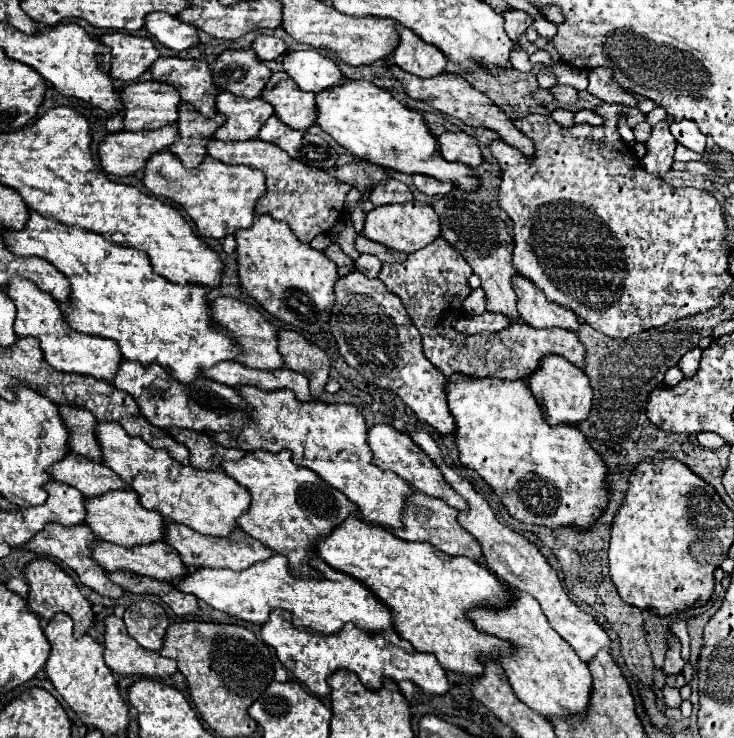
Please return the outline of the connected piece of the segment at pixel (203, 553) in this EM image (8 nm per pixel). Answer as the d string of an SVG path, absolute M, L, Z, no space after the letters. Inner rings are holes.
M169 522L169 532L165 534L165 542L171 544L179 556L183 558L187 568L229 568L229 570L245 570L255 562L267 560L269 556L273 556L275 552L261 544L259 540L253 540L251 536L247 536L243 530L237 530L233 536L229 538L215 538L215 536L205 536L199 532L193 532L189 526L183 524L173 524Z

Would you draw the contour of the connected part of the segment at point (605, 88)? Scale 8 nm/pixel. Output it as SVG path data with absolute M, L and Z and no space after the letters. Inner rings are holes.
M607 68L589 70L587 92L597 96L603 102L617 102L617 104L637 106L637 100L629 92L625 92L619 84L613 82L613 76L611 76L611 72Z

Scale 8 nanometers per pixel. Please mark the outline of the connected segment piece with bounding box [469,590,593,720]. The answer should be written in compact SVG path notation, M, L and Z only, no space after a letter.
M515 592L515 602L505 610L487 610L477 608L469 612L471 620L493 636L513 642L519 650L513 656L501 656L503 670L513 686L517 698L521 698L531 710L543 718L567 718L567 716L585 716L589 712L593 678L589 666L583 660L577 660L577 654L557 632L551 628L547 616L533 596L525 592Z

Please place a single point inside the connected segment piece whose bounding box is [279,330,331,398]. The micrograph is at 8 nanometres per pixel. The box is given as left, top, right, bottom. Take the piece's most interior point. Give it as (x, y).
(303, 356)

